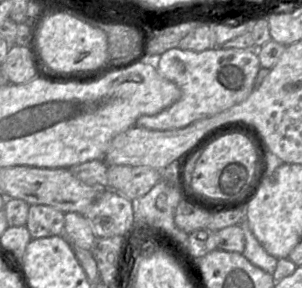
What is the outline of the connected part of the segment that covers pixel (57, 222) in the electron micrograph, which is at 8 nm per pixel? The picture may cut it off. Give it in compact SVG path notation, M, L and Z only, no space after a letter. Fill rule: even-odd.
M30 205L26 227L32 239L62 235L65 213L48 205Z

